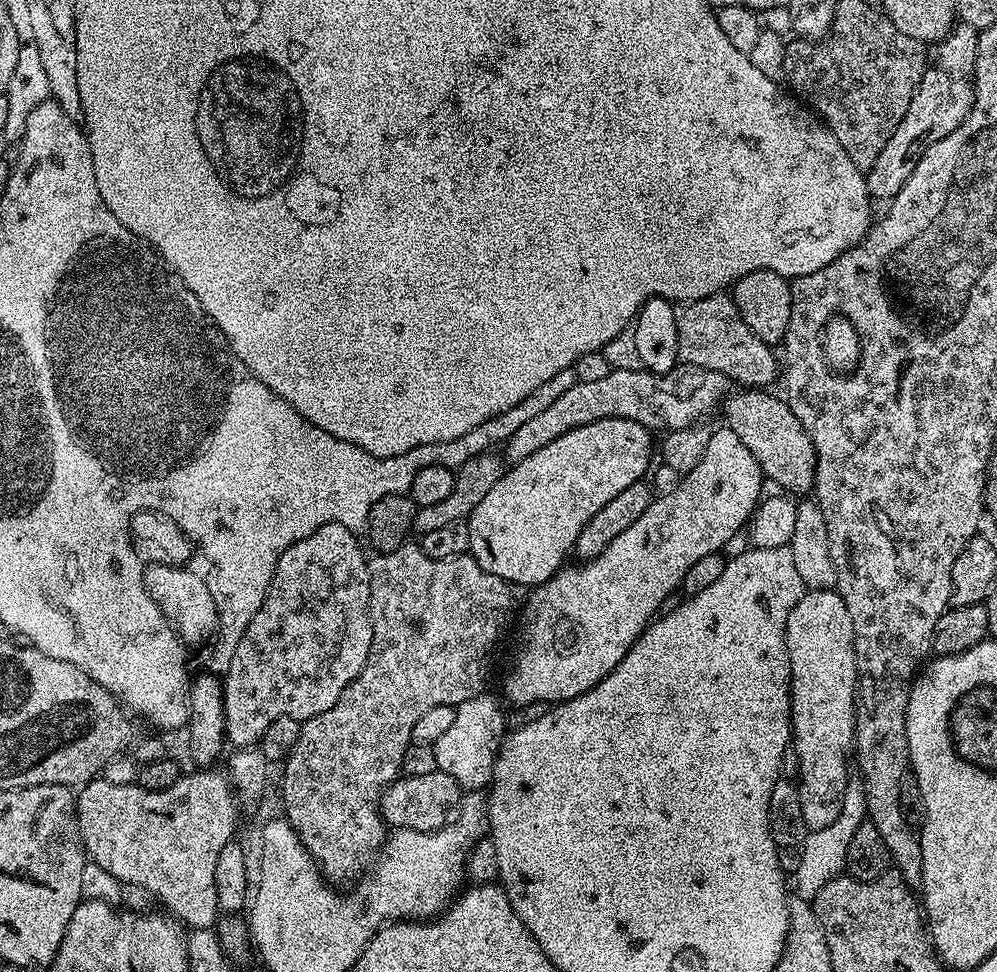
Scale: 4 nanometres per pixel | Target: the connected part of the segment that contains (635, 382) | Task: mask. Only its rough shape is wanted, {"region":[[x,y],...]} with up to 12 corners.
{"region":[[677,366],[572,384],[514,430],[515,462],[606,418],[656,434],[717,411],[728,377]]}

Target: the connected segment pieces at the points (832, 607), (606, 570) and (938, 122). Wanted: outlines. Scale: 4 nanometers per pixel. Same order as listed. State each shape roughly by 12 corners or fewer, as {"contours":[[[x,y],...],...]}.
{"contours":[[[839,592],[790,610],[802,818],[842,810],[856,739],[854,622]],[[734,430],[593,560],[529,591],[505,701],[626,658],[765,476]],[[957,23],[927,49],[917,92],[866,172],[891,202],[970,114],[980,32]]]}

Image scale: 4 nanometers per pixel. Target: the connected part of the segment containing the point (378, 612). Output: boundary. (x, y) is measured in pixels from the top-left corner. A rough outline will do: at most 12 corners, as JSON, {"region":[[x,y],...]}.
{"region":[[373,555],[366,666],[301,723],[285,812],[325,881],[383,849],[418,718],[485,691],[513,589]]}

